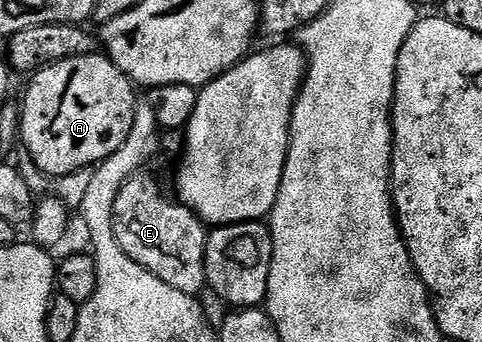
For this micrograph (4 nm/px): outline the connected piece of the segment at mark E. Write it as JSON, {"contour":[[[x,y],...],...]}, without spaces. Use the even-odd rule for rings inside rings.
{"contour":[[[137,174],[122,186],[112,207],[112,229],[118,238],[118,246],[126,250],[138,266],[150,270],[166,286],[182,290],[182,294],[194,297],[205,291],[206,278],[206,225],[195,212],[192,212],[179,199],[164,196],[160,184],[148,174]]]}

